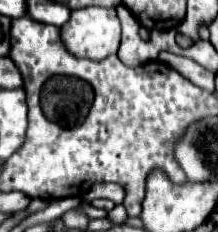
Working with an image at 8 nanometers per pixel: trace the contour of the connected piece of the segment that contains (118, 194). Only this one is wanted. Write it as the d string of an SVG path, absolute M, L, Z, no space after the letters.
M98 183L98 185L92 185L92 189L84 197L86 197L86 201L94 201L98 197L104 197L104 199L110 199L118 205L118 203L124 203L126 189L116 183Z

